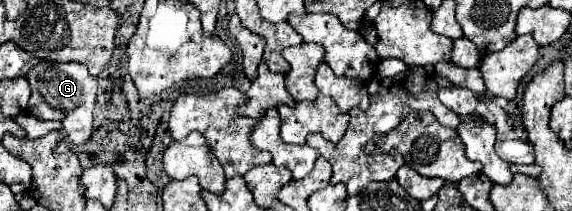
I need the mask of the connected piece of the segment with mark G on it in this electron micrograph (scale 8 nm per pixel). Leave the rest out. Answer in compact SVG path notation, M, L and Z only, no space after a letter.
M41 60L33 70L27 74L31 86L31 100L29 100L29 114L39 120L61 120L67 138L73 144L83 144L93 134L93 108L95 108L95 94L97 94L97 78L87 72L87 66L81 62L45 62Z

